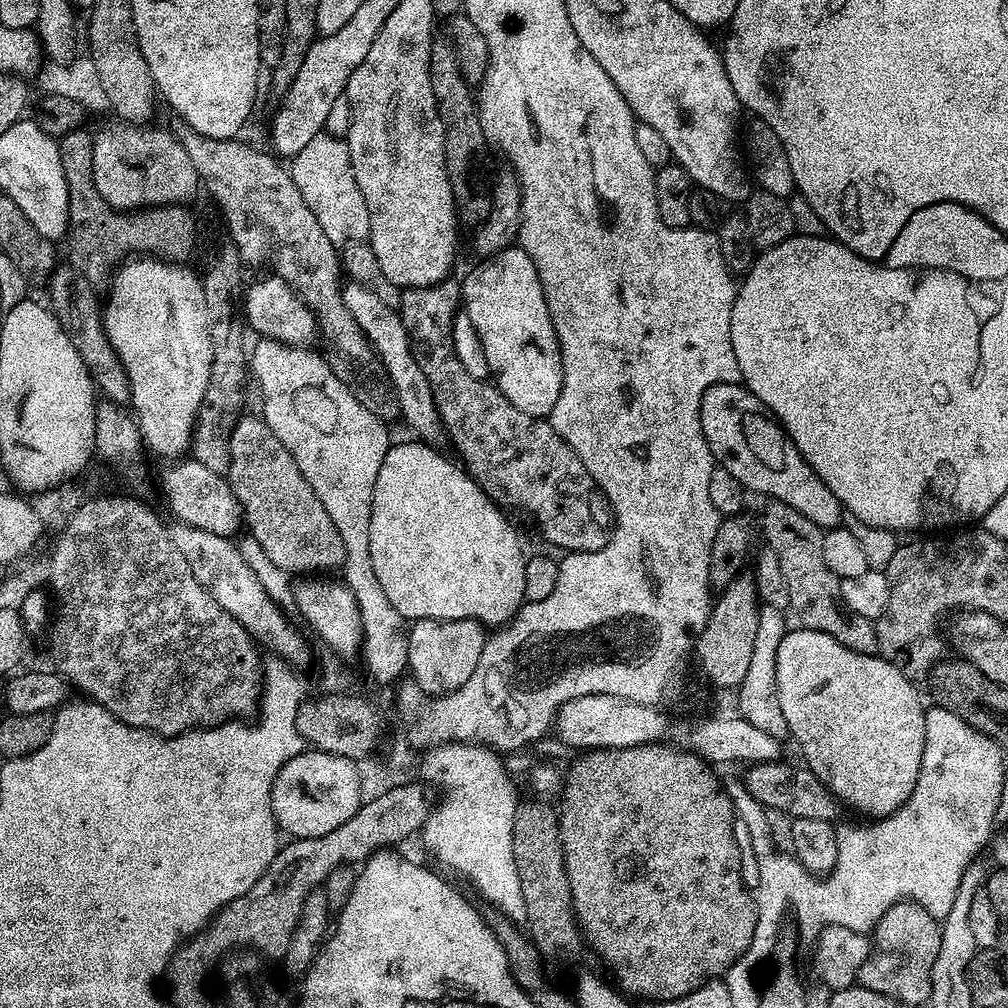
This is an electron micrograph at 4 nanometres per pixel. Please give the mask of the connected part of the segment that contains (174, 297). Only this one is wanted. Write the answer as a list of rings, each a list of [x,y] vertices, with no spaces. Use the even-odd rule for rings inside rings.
[[[129,258],[115,269],[111,284],[108,301],[104,300],[102,304],[104,333],[108,335],[110,346],[126,370],[132,395],[130,408],[140,427],[143,447],[165,456],[165,461],[175,461],[191,449],[196,415],[210,382],[212,339],[210,322],[206,318],[206,294],[202,290],[200,276],[180,262]]]

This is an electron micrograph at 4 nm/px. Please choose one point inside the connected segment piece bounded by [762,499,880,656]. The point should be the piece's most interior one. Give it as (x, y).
(815, 595)

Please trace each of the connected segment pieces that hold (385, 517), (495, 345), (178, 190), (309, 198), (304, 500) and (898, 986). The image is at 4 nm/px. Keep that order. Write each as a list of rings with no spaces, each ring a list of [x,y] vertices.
[[[412,438],[409,444],[396,444],[388,453],[379,457],[376,466],[376,481],[374,482],[374,498],[372,499],[372,509],[370,510],[370,566],[374,570],[374,578],[378,578],[378,586],[382,586],[382,594],[386,594],[386,598],[390,598],[390,606],[394,606],[394,610],[398,610],[398,614],[403,616],[405,621],[415,622],[418,620],[476,620],[479,624],[485,626],[507,626],[507,624],[517,619],[520,607],[526,603],[524,599],[524,591],[526,590],[526,566],[524,561],[526,559],[526,551],[520,545],[520,536],[516,533],[516,528],[510,521],[504,517],[505,509],[501,507],[497,501],[490,499],[484,492],[483,488],[468,475],[467,471],[455,459],[447,460],[442,453],[436,452],[437,450],[433,445],[427,442],[421,442],[419,439]]]
[[[519,246],[504,248],[496,253],[494,258],[484,258],[479,263],[468,277],[463,277],[462,310],[470,314],[470,322],[474,322],[478,338],[482,338],[488,371],[494,377],[494,383],[500,393],[514,406],[518,406],[522,414],[551,417],[554,402],[558,402],[558,394],[562,394],[562,354],[554,322],[546,306],[546,294],[538,278],[538,270],[528,251]]]
[[[111,118],[95,133],[90,136],[90,167],[92,170],[92,181],[98,190],[98,194],[102,194],[102,198],[112,207],[117,208],[120,212],[134,212],[142,208],[157,208],[160,204],[178,204],[181,206],[187,205],[188,199],[195,194],[196,191],[201,191],[202,181],[198,170],[194,170],[194,162],[190,162],[190,154],[186,154],[186,150],[182,150],[182,142],[176,139],[171,131],[163,132],[160,128],[152,128],[153,126],[145,126],[144,124],[128,123],[119,118]]]
[[[317,138],[306,142],[302,150],[294,157],[294,175],[298,190],[306,198],[306,206],[314,210],[314,218],[322,226],[322,230],[327,232],[333,244],[343,246],[349,242],[367,241],[370,234],[370,216],[366,210],[366,198],[362,198],[362,190],[358,190],[358,182],[354,180],[354,170],[352,169],[352,159],[348,153],[345,141],[340,138]]]
[[[248,414],[241,415],[240,419],[236,421],[235,428],[231,434],[231,461],[228,463],[228,470],[226,473],[226,479],[228,484],[232,488],[232,493],[235,496],[235,500],[240,503],[241,517],[246,528],[249,528],[249,535],[261,550],[266,558],[269,558],[271,564],[283,570],[292,576],[300,576],[303,574],[318,574],[321,572],[330,572],[326,570],[332,570],[334,568],[339,569],[345,560],[345,546],[342,543],[342,536],[338,534],[337,527],[334,526],[334,522],[331,521],[330,516],[326,513],[326,508],[322,506],[322,502],[318,501],[318,496],[314,494],[313,487],[306,482],[305,476],[300,470],[298,470],[297,463],[294,462],[293,456],[286,446],[278,440],[278,436],[274,434],[271,428],[265,423],[263,417],[259,415],[248,416]]]
[[[901,900],[882,914],[874,929],[872,952],[862,962],[859,987],[869,988],[883,996],[901,1000],[906,1006],[927,1005],[932,998],[932,971],[938,962],[941,921],[931,916],[914,900]]]

